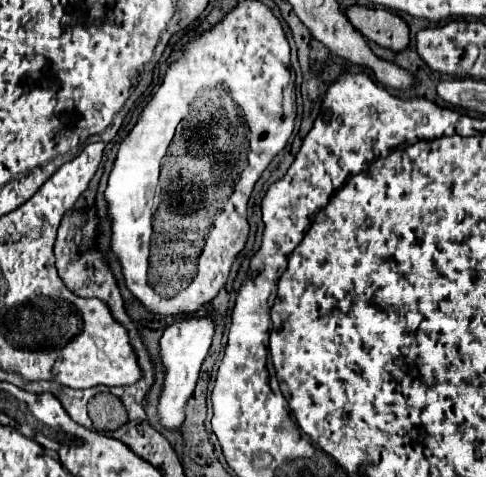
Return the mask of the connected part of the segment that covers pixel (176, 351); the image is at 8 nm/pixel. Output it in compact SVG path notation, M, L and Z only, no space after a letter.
M207 314L207 316L187 316L173 322L161 338L161 354L163 354L163 364L167 374L165 374L163 392L159 398L159 418L161 418L161 424L169 430L179 430L179 426L183 424L183 418L185 418L183 408L195 390L199 368L209 352L213 334L215 334L215 324Z

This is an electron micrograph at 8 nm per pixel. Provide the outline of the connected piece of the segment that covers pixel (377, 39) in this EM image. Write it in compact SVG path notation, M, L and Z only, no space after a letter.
M349 6L345 14L349 22L367 40L373 40L375 44L391 48L395 52L407 48L409 28L397 14L385 8L365 8L365 6Z

